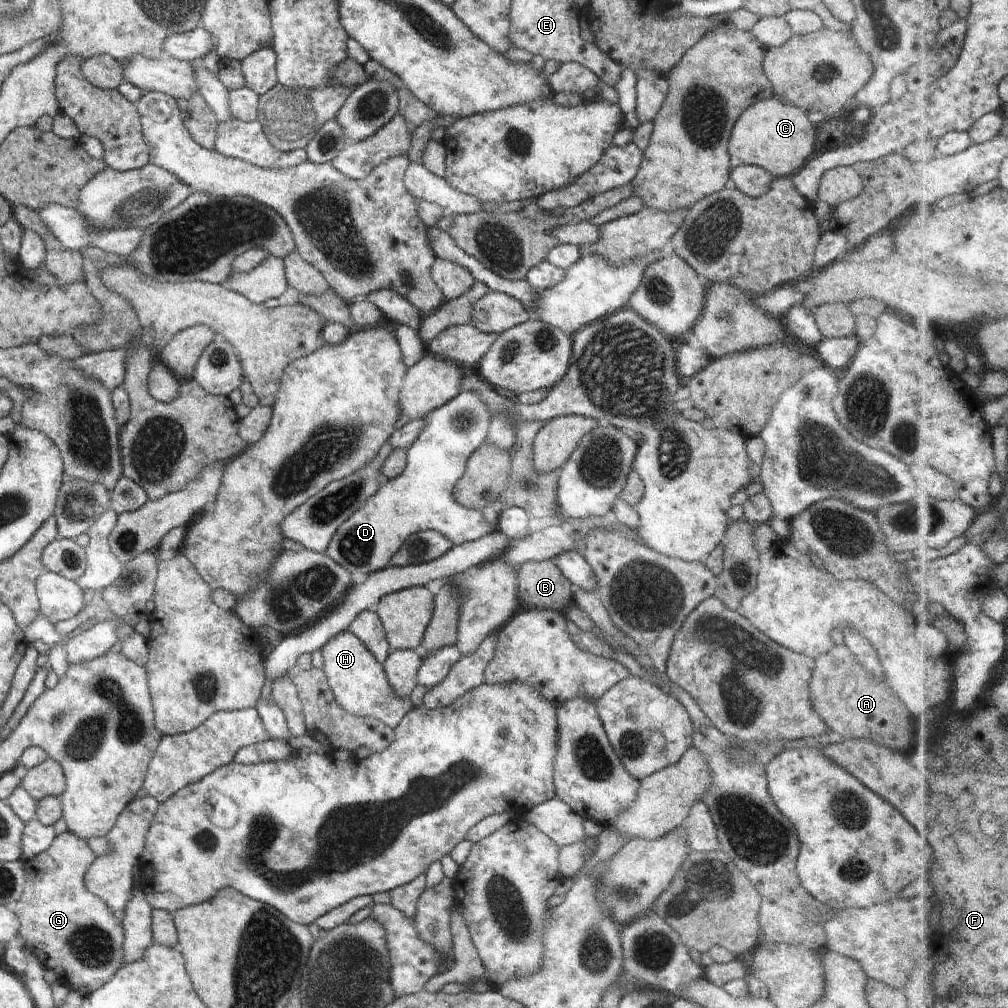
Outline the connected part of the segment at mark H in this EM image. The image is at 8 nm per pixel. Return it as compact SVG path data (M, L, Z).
M350 631L331 638L321 650L324 672L336 702L348 712L361 717L374 717L387 727L395 729L412 709L409 699L402 698L388 682L383 664Z

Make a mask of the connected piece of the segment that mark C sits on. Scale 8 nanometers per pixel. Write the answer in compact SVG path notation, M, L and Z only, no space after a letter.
M772 96L756 101L738 117L729 140L730 171L740 165L756 165L767 170L774 178L791 176L802 168L806 157L813 152L816 125L808 122L800 107Z

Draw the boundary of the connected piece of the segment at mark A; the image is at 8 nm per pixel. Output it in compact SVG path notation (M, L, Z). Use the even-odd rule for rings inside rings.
M836 645L814 660L809 693L815 711L832 732L845 739L864 739L907 754L912 730L908 707L880 679L876 680L845 645Z

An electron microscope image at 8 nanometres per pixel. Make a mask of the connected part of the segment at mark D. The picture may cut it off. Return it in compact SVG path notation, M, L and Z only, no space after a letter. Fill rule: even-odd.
M463 390L460 394L457 394L453 399L450 399L446 404L427 412L423 417L423 427L420 430L418 438L415 438L415 441L412 443L412 446L407 448L407 465L404 469L404 472L393 479L387 479L384 484L378 487L378 490L375 492L374 496L370 497L366 504L363 507L360 507L336 532L333 534L332 540L329 542L328 548L326 549L325 554L328 555L334 562L337 562L340 566L343 566L350 574L353 574L356 577L361 577L364 574L370 574L374 571L380 571L389 564L391 556L403 545L403 542L413 534L422 532L422 531L438 531L442 533L450 542L453 542L454 545L461 545L465 542L475 541L487 534L493 533L497 530L496 521L494 525L491 525L487 522L482 515L481 510L474 510L466 508L464 505L457 503L453 498L453 490L456 486L460 477L464 474L466 463L468 457L477 449L484 444L484 441L487 440L489 426L491 423L491 414L485 405L485 402L481 399L479 394L476 394L472 391Z

